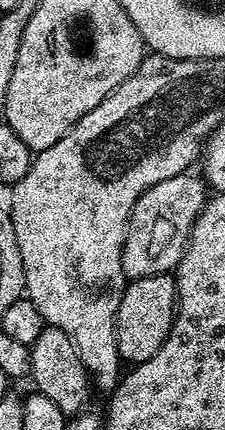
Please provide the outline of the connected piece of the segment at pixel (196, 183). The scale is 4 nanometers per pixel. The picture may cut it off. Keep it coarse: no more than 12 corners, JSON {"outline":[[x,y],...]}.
{"outline":[[195,172],[134,203],[125,278],[172,273],[204,209]]}

